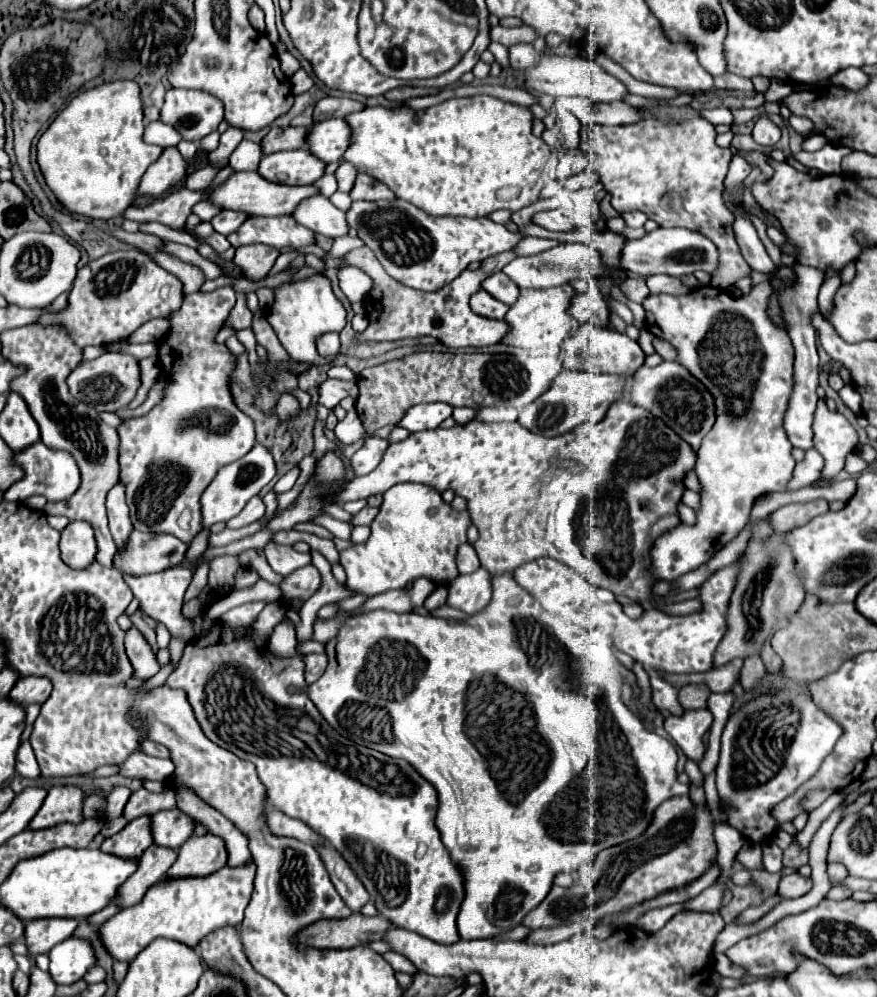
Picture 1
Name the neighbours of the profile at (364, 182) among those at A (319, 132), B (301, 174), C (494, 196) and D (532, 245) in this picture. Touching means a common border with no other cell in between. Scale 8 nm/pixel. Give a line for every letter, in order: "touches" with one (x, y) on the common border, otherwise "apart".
A: apart
B: apart
C: touches (379, 180)
D: apart

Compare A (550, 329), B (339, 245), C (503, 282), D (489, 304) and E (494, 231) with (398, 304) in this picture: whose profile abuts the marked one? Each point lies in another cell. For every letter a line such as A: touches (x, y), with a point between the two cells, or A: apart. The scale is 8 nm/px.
A: touches (508, 329)
B: touches (352, 250)
C: touches (488, 276)
D: touches (480, 314)
E: touches (405, 284)

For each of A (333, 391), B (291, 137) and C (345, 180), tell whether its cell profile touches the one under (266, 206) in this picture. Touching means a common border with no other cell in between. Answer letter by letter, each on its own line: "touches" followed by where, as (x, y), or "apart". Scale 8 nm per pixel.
A: apart
B: apart
C: apart

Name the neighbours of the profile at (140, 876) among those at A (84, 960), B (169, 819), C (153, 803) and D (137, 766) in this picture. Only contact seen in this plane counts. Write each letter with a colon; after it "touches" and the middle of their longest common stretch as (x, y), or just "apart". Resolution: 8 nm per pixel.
A: apart
B: touches (165, 846)
C: apart
D: apart

